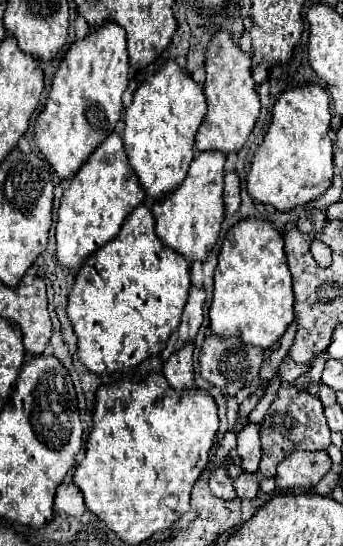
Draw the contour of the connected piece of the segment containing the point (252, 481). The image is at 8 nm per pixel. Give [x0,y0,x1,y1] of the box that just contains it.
[234,472,260,500]

